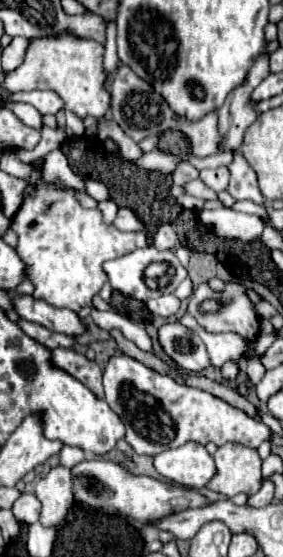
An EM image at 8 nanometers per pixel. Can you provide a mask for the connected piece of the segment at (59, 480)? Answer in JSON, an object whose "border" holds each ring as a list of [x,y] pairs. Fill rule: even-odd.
{"border":[[[58,465],[48,471],[38,483],[36,483],[36,497],[42,503],[40,521],[42,525],[58,525],[68,509],[74,503],[72,497],[72,483],[70,483],[70,469]]]}

